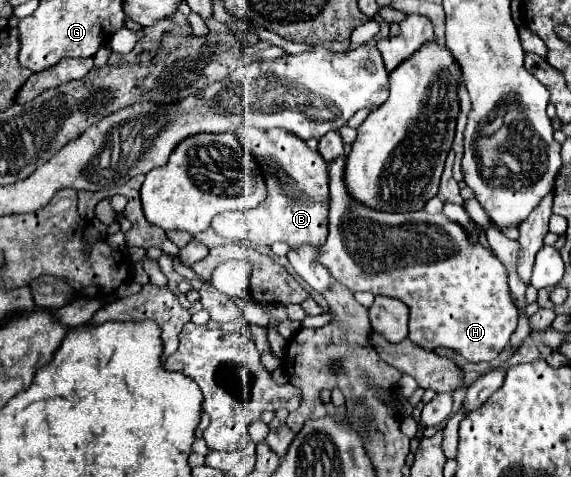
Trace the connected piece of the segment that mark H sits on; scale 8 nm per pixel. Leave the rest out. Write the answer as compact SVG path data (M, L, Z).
M345 158L329 164L329 236L323 244L321 260L335 280L345 284L351 292L373 292L375 296L389 296L405 302L411 310L409 340L425 350L451 348L469 362L491 362L507 346L517 328L519 312L511 302L507 286L507 270L503 262L481 244L471 244L463 228L443 214L405 212L389 214L371 210L349 198L343 182Z

